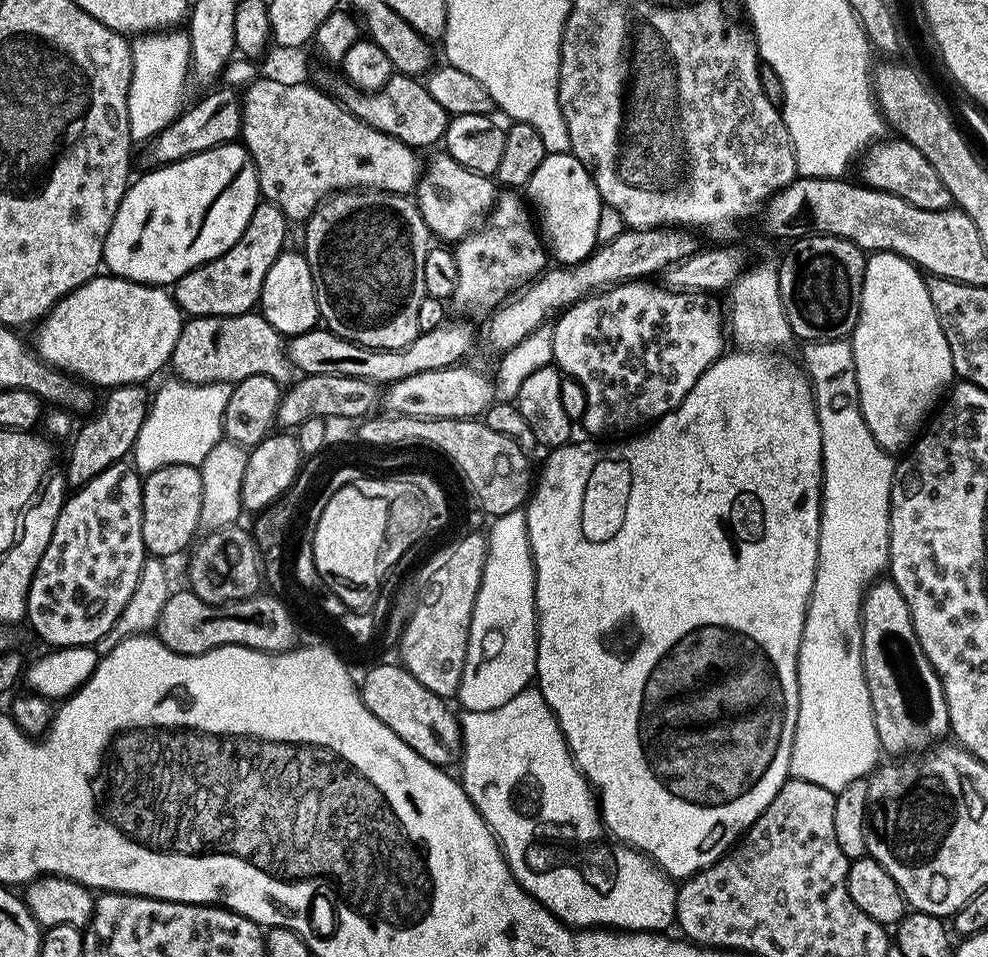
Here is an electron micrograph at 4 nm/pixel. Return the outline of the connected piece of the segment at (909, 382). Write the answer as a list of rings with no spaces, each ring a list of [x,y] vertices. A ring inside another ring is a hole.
[[[893,252],[871,253],[866,260],[858,303],[860,316],[850,337],[864,421],[875,440],[893,454],[911,445],[917,437],[916,430],[925,423],[954,380],[950,346],[940,325],[940,315],[936,313],[933,293],[930,288],[928,292],[923,279],[920,269],[906,258],[895,256]]]

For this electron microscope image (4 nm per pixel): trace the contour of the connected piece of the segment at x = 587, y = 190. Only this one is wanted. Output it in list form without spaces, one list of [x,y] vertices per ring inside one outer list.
[[[550,152],[545,155],[544,161],[538,166],[538,170],[534,170],[534,174],[528,179],[526,185],[526,193],[528,192],[527,199],[530,201],[532,199],[532,204],[536,207],[536,212],[540,215],[540,224],[538,220],[538,228],[542,233],[543,239],[546,241],[547,251],[556,259],[555,263],[560,266],[575,266],[586,259],[592,252],[596,251],[598,247],[598,240],[596,240],[596,234],[601,231],[600,229],[600,214],[602,211],[602,205],[600,205],[600,200],[602,201],[602,188],[597,181],[593,180],[591,172],[588,170],[587,164],[583,164],[578,157],[572,155],[571,152]]]

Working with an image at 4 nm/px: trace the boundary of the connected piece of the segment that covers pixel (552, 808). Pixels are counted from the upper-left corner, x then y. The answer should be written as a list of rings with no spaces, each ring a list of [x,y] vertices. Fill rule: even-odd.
[[[539,687],[523,688],[518,694],[514,694],[514,698],[510,698],[510,702],[502,702],[502,706],[498,706],[494,710],[465,711],[463,715],[459,717],[462,755],[458,761],[458,769],[460,768],[458,779],[464,785],[464,792],[472,799],[472,804],[478,810],[478,814],[482,814],[486,826],[490,826],[490,830],[495,834],[496,841],[500,843],[500,848],[504,852],[504,857],[514,874],[514,878],[539,904],[549,908],[562,923],[575,929],[607,926],[609,929],[622,932],[663,933],[668,930],[668,927],[673,927],[676,924],[676,893],[678,888],[673,877],[667,876],[662,869],[656,867],[650,856],[646,856],[634,848],[616,846],[613,852],[604,852],[604,844],[600,839],[605,839],[606,829],[600,819],[600,810],[594,789],[588,783],[588,779],[580,773],[576,763],[572,761],[566,738]]]

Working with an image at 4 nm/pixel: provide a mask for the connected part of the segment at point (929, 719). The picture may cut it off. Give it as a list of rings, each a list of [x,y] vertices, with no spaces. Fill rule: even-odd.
[[[880,578],[864,593],[864,604],[860,607],[860,633],[862,634],[862,666],[866,678],[866,690],[870,694],[870,710],[874,714],[874,726],[880,739],[880,747],[885,753],[900,754],[911,744],[928,744],[943,741],[950,732],[948,727],[948,703],[944,697],[944,688],[940,684],[940,675],[930,666],[922,642],[914,630],[906,598],[891,579]]]

